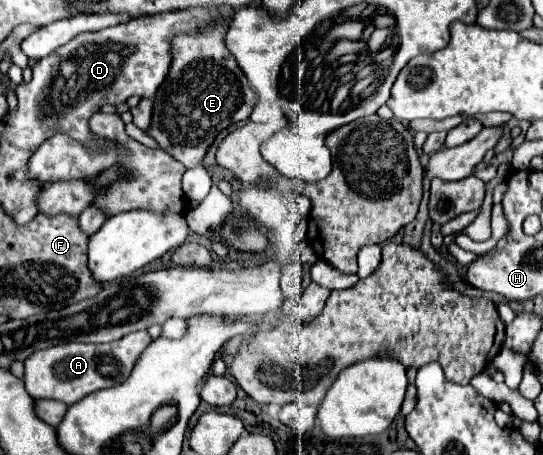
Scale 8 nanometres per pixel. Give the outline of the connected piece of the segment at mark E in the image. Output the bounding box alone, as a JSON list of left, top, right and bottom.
[147,18,255,168]

